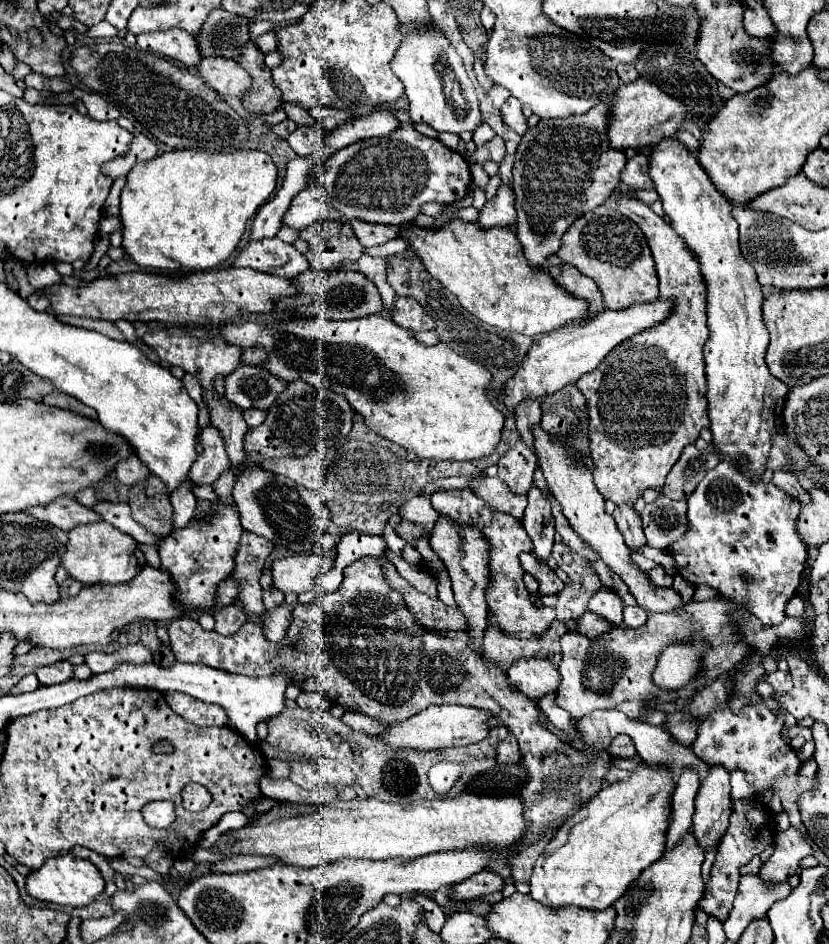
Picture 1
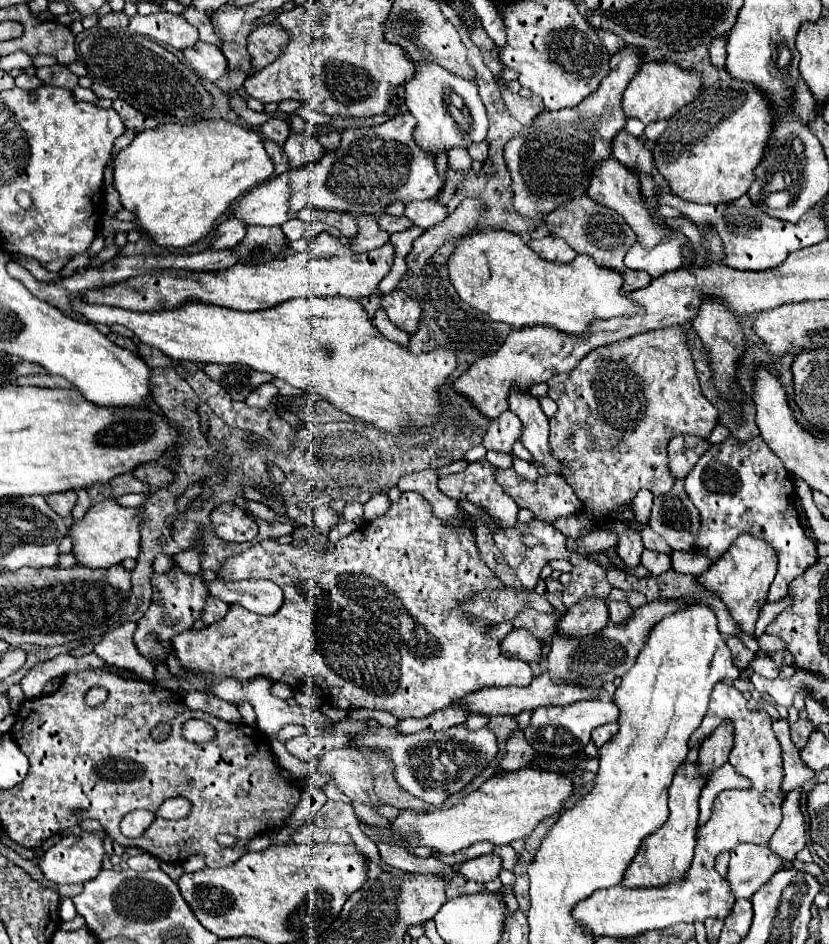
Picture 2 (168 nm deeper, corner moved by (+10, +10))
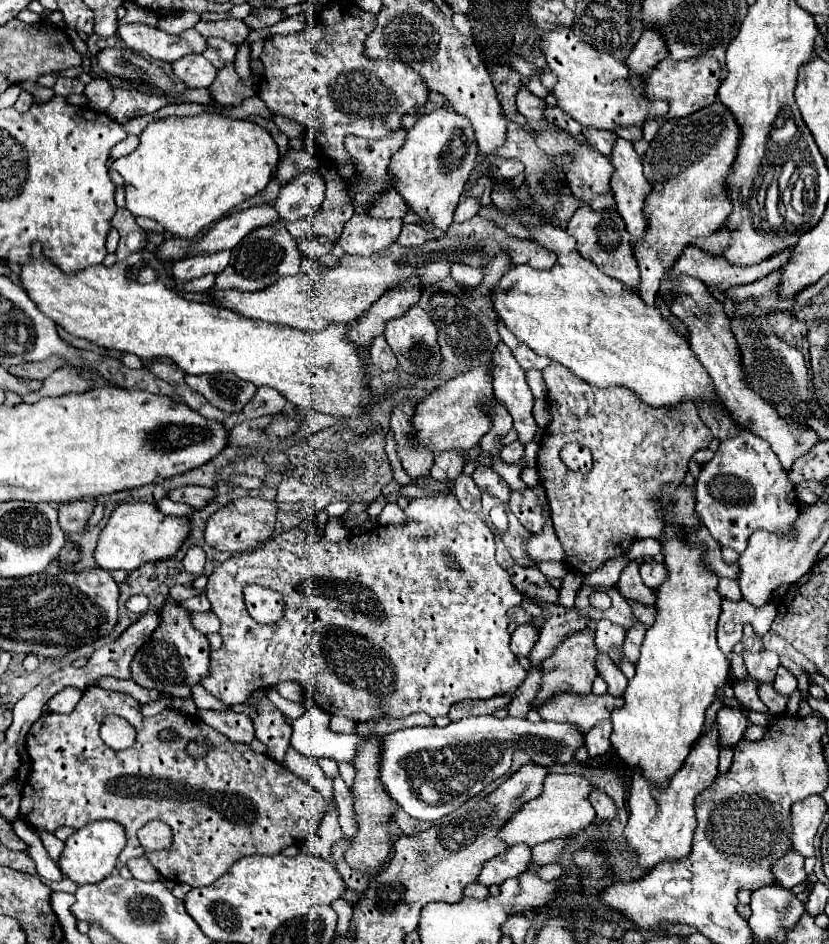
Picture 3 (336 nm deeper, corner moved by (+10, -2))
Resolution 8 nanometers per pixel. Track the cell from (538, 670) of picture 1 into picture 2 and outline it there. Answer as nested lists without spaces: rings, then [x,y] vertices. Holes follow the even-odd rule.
[[[512,630],[502,640],[502,652],[506,656],[514,656],[522,662],[540,662],[542,642],[536,640],[528,630]]]

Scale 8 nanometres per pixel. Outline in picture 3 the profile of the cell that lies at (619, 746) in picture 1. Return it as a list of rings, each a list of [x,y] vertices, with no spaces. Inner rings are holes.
[[[604,720],[604,722],[598,722],[584,736],[584,746],[588,748],[590,756],[602,756],[610,750],[610,734],[612,734],[612,722]]]

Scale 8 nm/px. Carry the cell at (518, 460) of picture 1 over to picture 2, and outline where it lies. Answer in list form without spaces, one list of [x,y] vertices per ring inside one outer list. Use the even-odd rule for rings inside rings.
[[[506,410],[504,414],[500,414],[500,418],[490,420],[490,426],[484,434],[482,444],[488,450],[496,450],[496,452],[512,452],[512,444],[516,440],[520,440],[520,432],[522,432],[522,424],[520,418],[516,418],[516,414],[512,414],[510,410]]]

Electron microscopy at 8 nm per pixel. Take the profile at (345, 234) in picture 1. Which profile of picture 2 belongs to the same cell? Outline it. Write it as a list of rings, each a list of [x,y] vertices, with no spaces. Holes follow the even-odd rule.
[[[330,212],[330,224],[346,238],[350,238],[352,234],[356,234],[356,222],[354,222],[354,214],[348,212]]]

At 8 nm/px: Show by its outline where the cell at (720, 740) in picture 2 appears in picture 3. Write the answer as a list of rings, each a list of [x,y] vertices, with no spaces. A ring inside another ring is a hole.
[[[720,708],[716,724],[720,734],[718,738],[720,748],[726,748],[726,746],[734,748],[746,732],[746,716],[740,708]]]

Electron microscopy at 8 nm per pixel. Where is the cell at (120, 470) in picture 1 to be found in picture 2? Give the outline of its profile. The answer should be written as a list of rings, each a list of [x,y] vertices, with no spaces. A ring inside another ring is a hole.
[[[158,462],[156,464],[142,464],[142,466],[138,466],[134,470],[134,476],[138,480],[150,484],[152,488],[164,488],[164,486],[168,486],[176,478],[168,468],[164,468]]]

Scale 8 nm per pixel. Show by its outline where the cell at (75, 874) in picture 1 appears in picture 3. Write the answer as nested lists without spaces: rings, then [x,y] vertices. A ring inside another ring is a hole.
[[[92,822],[92,826],[76,830],[76,834],[66,840],[64,852],[58,858],[58,868],[62,876],[70,878],[76,884],[96,884],[110,876],[124,842],[124,830],[122,826],[116,826],[116,822]]]

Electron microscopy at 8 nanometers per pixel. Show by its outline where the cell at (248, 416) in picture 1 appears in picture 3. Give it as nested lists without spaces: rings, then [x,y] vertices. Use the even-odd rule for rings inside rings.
[[[258,388],[258,394],[252,398],[252,402],[248,402],[248,406],[244,406],[244,416],[246,418],[258,418],[258,416],[276,416],[284,410],[286,406],[286,398],[272,388]]]

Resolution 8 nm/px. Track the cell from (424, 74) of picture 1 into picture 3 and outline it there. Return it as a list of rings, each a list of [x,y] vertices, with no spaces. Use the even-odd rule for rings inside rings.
[[[442,106],[418,116],[416,124],[408,130],[404,146],[392,158],[390,170],[396,178],[396,190],[422,218],[422,222],[432,218],[436,228],[448,230],[458,198],[464,192],[464,184],[478,164],[478,156],[480,150],[472,122],[450,106]]]

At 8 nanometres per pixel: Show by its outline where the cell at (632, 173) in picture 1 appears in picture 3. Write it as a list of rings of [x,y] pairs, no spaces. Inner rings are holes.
[[[584,128],[582,130],[584,138],[590,142],[590,146],[594,146],[600,154],[604,156],[612,156],[612,150],[614,150],[614,144],[618,140],[618,136],[610,130],[596,130],[596,128]]]

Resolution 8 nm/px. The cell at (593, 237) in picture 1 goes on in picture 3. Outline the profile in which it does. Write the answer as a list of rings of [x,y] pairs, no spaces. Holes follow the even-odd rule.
[[[580,206],[574,212],[572,220],[568,222],[566,232],[576,238],[576,250],[580,252],[582,258],[592,260],[598,266],[598,270],[620,280],[626,288],[630,288],[630,290],[638,288],[638,284],[640,284],[638,264],[636,264],[636,258],[634,258],[632,248],[630,248],[630,238],[628,238],[624,220],[620,218],[618,212],[596,214],[590,206]]]

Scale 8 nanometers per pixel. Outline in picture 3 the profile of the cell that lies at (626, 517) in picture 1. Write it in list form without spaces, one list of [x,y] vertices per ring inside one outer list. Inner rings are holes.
[[[636,560],[628,562],[628,566],[620,574],[618,592],[624,598],[632,598],[632,600],[638,600],[642,604],[654,604],[656,602],[656,594],[648,586],[644,586],[638,570],[640,570],[640,564]]]

